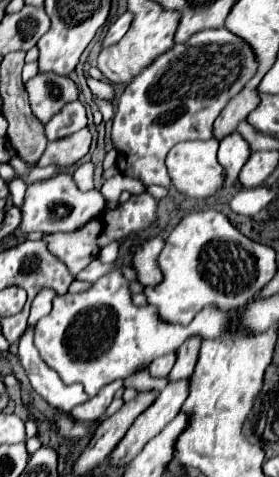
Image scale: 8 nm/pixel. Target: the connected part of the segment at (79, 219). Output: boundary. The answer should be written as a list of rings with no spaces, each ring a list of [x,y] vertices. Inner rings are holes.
[[[67,173],[55,175],[45,181],[37,181],[27,187],[25,203],[23,203],[23,219],[21,219],[21,231],[45,231],[45,233],[59,233],[59,231],[75,231],[83,227],[87,221],[97,217],[105,207],[105,199],[99,191],[79,191],[73,177]]]

